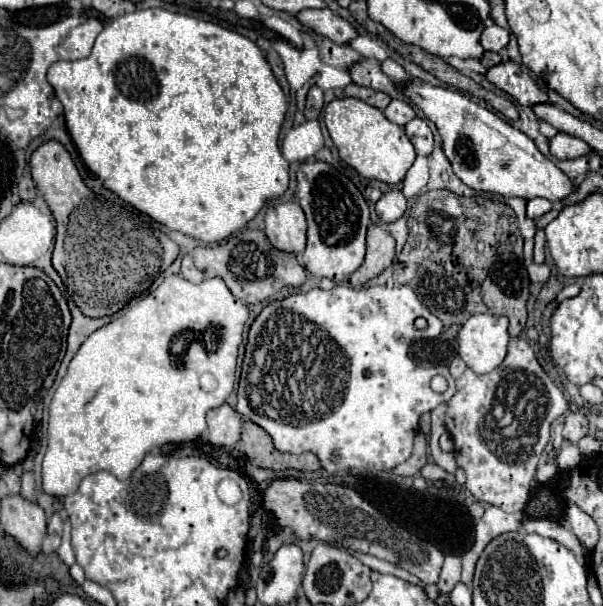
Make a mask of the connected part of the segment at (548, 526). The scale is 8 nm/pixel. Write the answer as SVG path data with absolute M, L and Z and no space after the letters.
M536 518L536 520L524 520L524 528L526 528L526 532L534 532L534 534L540 534L540 536L552 538L552 540L564 544L566 548L574 550L576 560L578 560L580 564L584 564L586 552L584 552L584 548L582 548L582 544L580 544L578 538L576 538L572 532L568 532L560 522Z

